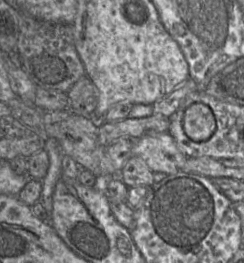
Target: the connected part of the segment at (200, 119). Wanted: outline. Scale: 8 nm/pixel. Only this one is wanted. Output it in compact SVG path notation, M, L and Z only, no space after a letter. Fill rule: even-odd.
M194 103L185 110L182 126L188 138L194 142L203 142L215 132L216 120L209 106Z

